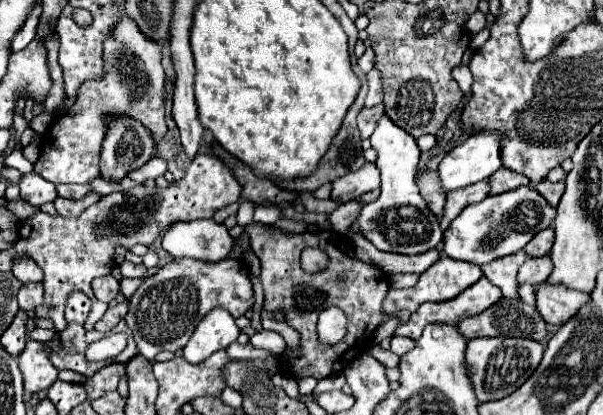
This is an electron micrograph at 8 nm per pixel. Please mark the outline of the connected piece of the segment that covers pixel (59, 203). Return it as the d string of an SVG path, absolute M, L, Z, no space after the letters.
M87 193L83 199L65 199L65 197L57 197L55 199L55 209L59 215L63 217L77 217L81 215L81 211L85 211L89 205L97 203L101 199L99 193Z

